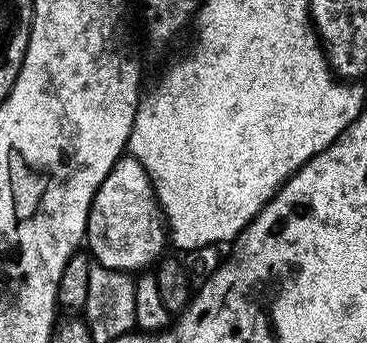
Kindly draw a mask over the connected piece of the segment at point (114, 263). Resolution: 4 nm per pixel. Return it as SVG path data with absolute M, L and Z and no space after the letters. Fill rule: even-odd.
M130 154L120 155L112 163L109 174L96 184L93 198L87 205L86 251L96 264L135 274L150 269L164 255L163 247L168 244L169 229L159 211L145 166Z

